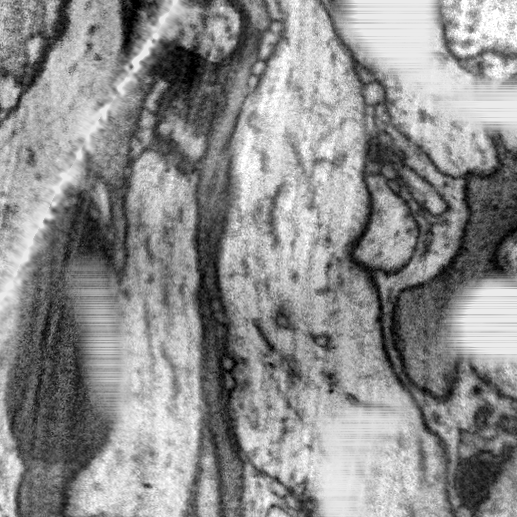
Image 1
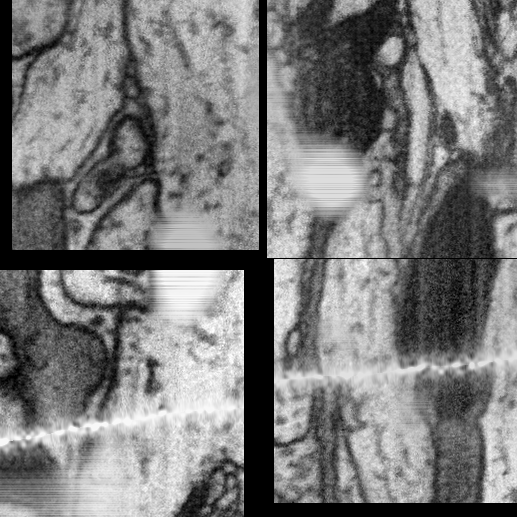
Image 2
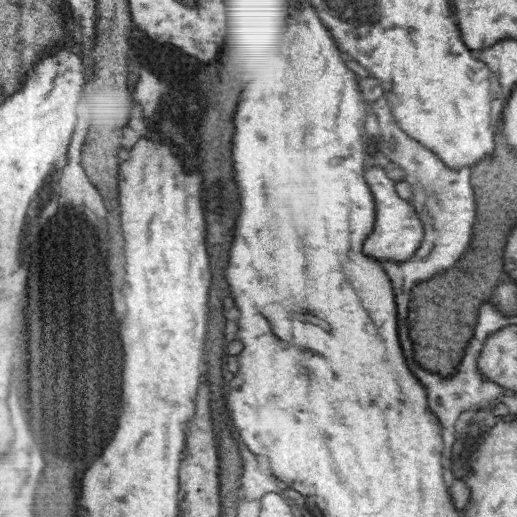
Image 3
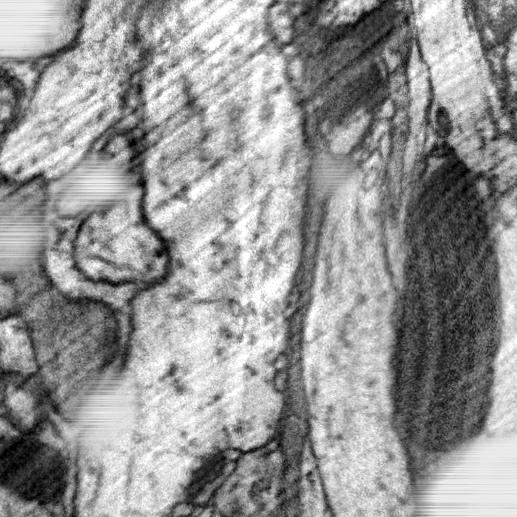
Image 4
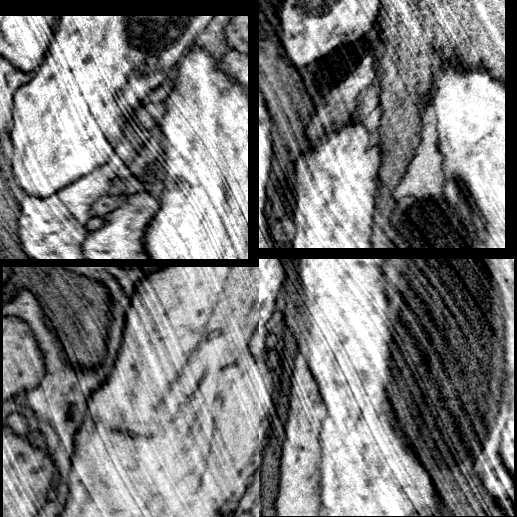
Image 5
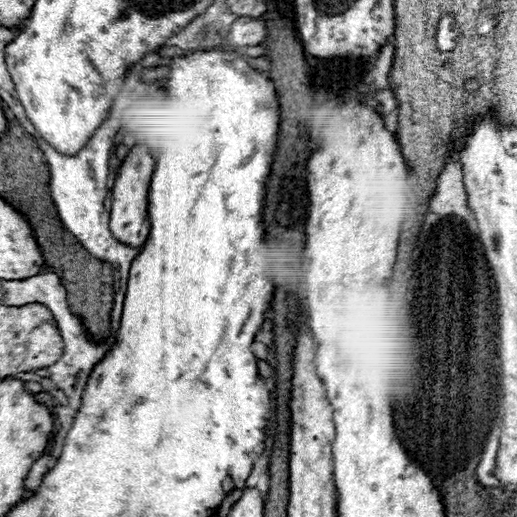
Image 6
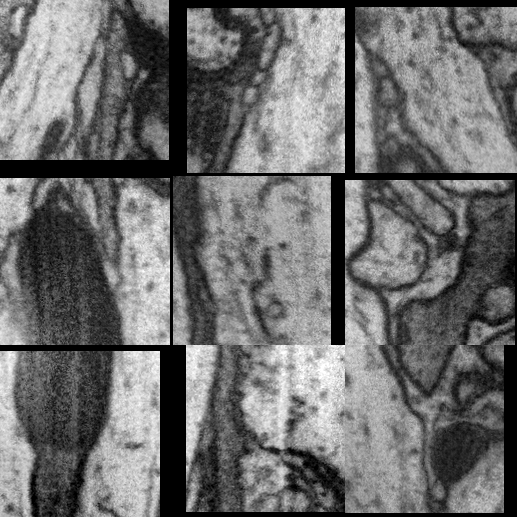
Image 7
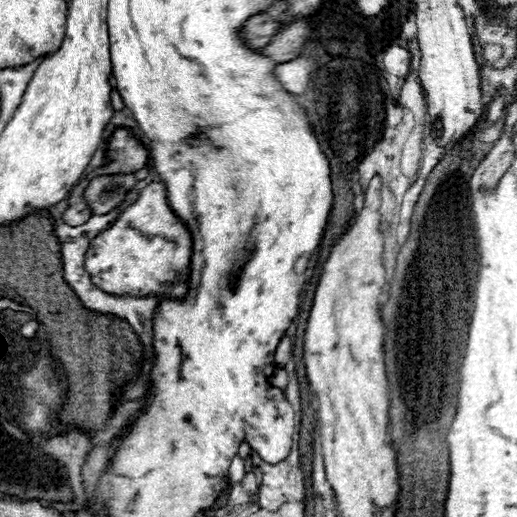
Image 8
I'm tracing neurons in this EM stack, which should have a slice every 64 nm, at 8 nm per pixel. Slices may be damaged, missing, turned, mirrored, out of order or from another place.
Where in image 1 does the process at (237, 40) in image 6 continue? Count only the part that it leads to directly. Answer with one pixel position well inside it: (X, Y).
(270, 37)

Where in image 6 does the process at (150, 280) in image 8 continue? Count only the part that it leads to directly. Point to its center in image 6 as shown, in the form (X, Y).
(130, 221)

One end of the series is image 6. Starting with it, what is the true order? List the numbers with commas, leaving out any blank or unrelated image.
6, 5, 3, 1, 7, 4, 2, 8

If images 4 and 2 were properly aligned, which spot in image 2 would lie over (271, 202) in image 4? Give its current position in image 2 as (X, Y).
(273, 205)

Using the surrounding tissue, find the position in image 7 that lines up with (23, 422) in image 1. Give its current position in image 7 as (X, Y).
(28, 417)

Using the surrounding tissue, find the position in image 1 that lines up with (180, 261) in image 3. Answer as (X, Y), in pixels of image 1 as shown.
(174, 258)

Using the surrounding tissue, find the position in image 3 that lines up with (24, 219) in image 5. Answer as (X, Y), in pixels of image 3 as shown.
(471, 189)

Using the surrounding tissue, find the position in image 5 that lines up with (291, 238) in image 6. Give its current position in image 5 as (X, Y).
(284, 228)

